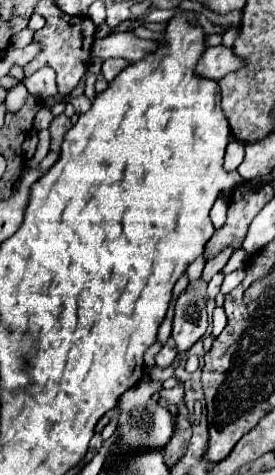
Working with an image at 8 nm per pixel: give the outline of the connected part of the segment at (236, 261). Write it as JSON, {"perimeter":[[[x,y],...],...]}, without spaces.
{"perimeter":[[[244,249],[236,250],[232,257],[230,257],[228,263],[221,270],[222,274],[226,276],[227,274],[239,269],[245,268],[246,263],[248,262],[249,255],[244,251]]]}

